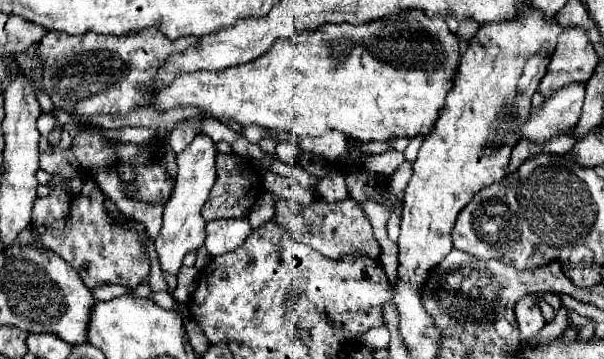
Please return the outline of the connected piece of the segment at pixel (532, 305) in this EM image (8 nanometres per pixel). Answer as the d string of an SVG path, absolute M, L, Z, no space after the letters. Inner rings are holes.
M526 297L514 305L516 321L520 327L520 339L532 339L540 333L540 329L546 325L546 319L538 307L538 301L532 297Z

